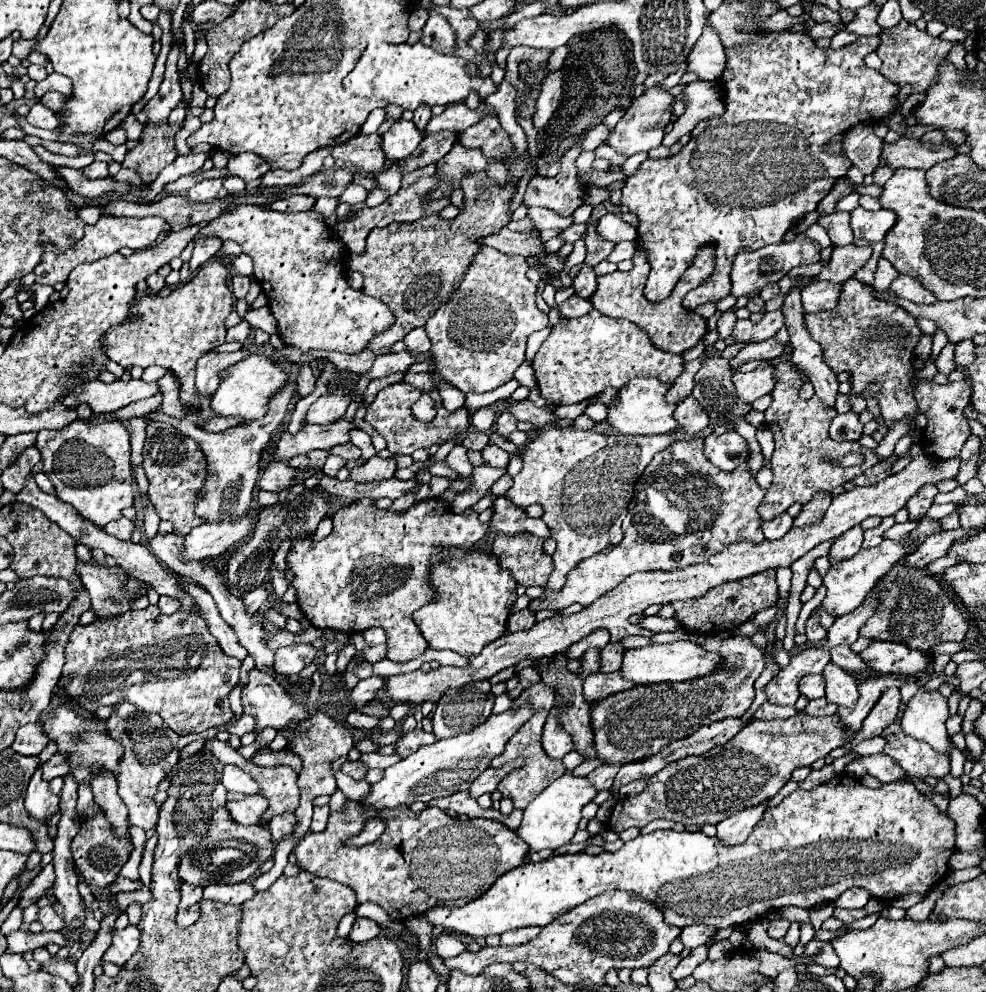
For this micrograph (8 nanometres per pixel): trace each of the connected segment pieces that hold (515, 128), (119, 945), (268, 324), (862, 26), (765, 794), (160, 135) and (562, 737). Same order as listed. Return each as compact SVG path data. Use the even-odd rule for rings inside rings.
M503 81L499 85L499 91L495 95L487 97L485 103L491 105L491 107L495 107L497 117L499 117L499 123L511 135L511 141L515 145L515 151L519 155L525 155L527 153L527 137L525 137L521 125L515 121L515 107L517 107L515 97L517 97L517 89L511 83Z
M129 925L125 927L123 931L113 931L113 943L111 947L105 951L103 955L103 961L109 961L109 963L115 963L115 965L125 965L127 959L139 949L139 929Z
M261 307L261 309L247 311L241 319L247 321L253 329L259 327L259 329L263 329L269 335L275 335L277 333L277 321L275 321L275 317L273 317L273 313L271 313L269 307Z
M867 5L857 9L857 17L855 21L847 23L847 29L859 37L867 37L867 35L879 35L881 27L877 25L877 7L875 5Z
M799 711L789 719L751 721L727 745L721 745L701 757L685 757L667 765L655 777L649 777L647 787L635 797L619 799L613 815L619 815L613 831L629 827L645 827L653 819L671 819L683 825L717 825L739 809L759 805L771 799L791 777L791 771L827 757L833 749L843 747L859 731L849 731L837 715L809 717Z
M161 121L159 125L145 125L139 145L127 153L123 167L133 169L145 185L153 183L159 171L177 159L175 133L181 127L183 123L173 125L167 121Z
M553 707L553 709L551 709L551 715L549 715L547 723L545 723L543 739L541 739L541 747L543 747L543 751L545 751L551 759L563 759L569 751L573 751L571 735L565 733L565 729L559 725L557 715L559 715L559 711Z

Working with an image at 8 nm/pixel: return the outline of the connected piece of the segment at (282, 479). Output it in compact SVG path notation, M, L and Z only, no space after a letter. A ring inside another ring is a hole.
M275 461L263 471L263 475L259 479L259 487L263 491L273 491L273 493L289 489L295 483L299 483L295 479L295 471L287 463L283 465L283 463L275 463Z

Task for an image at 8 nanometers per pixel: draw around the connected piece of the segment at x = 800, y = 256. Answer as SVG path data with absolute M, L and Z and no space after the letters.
M797 235L789 243L767 245L757 251L741 251L735 257L735 265L731 271L731 281L733 281L731 295L755 297L755 289L763 289L767 283L779 283L779 279L783 279L797 265L809 265L817 261L821 261L821 247L815 241L809 241L805 235Z

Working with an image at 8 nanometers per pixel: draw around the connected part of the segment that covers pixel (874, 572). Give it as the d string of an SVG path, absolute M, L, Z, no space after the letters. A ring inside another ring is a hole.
M921 519L919 521L919 529L911 533L911 539L907 541L899 541L899 543L893 543L893 541L883 541L881 545L873 547L873 549L861 549L855 557L847 559L847 561L841 561L839 565L831 565L829 571L823 575L823 585L827 587L827 595L821 603L823 611L833 615L833 617L841 617L845 613L851 613L857 609L857 605L863 603L863 599L867 597L867 593L875 587L875 583L879 581L879 577L883 577L883 573L887 573L891 569L893 563L897 563L905 553L907 553L907 545L921 545L927 537L939 533L941 529L937 527L937 521L935 519Z

